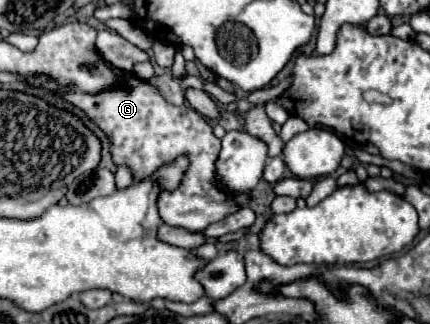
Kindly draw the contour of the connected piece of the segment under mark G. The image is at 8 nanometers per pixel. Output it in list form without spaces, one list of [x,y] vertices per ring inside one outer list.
[[[97,52],[97,56],[107,64],[107,68],[111,68],[111,72],[123,78],[123,84],[103,88],[103,92],[97,94],[81,94],[67,86],[59,88],[57,94],[69,104],[81,108],[87,118],[103,130],[103,134],[111,142],[111,156],[115,166],[127,166],[133,172],[135,182],[147,180],[147,176],[153,176],[163,164],[171,164],[175,156],[187,156],[189,166],[183,174],[183,184],[179,184],[175,192],[167,192],[165,188],[161,188],[159,192],[157,208],[161,220],[169,226],[199,232],[209,224],[223,220],[223,216],[229,216],[231,212],[243,208],[237,196],[231,196],[215,182],[215,162],[219,158],[221,140],[211,132],[211,124],[205,120],[205,116],[199,116],[199,112],[189,106],[169,104],[147,80],[113,66],[109,60],[103,58],[101,52]]]

